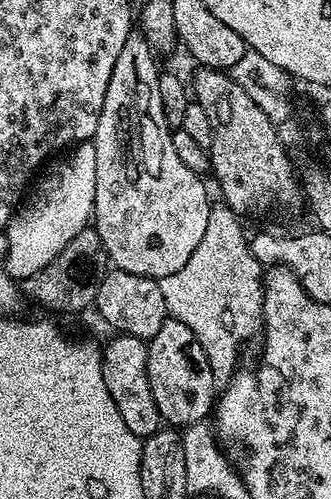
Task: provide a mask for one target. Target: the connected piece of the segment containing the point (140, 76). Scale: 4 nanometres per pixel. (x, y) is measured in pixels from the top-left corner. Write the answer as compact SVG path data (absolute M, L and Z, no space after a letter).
M131 34L127 42L123 42L123 50L119 50L119 59L115 62L115 70L111 70L111 82L107 82L107 98L103 98L103 110L99 114L99 126L95 130L91 143L95 146L95 206L93 207L92 227L97 229L99 238L105 247L105 253L109 256L110 265L116 271L127 274L139 274L158 282L168 281L176 272L183 270L187 258L195 254L195 246L199 246L203 234L207 234L207 218L211 207L209 192L205 189L205 180L195 175L187 166L183 166L183 161L179 154L175 154L173 137L169 123L165 120L163 106L159 102L159 68L149 64L145 56L137 56L137 48L146 47L145 37L140 34Z

